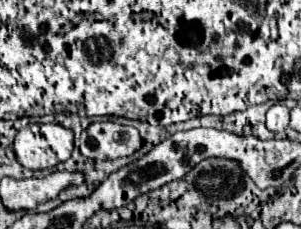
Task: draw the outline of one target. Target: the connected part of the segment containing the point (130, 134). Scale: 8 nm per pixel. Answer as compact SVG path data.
M114 121L92 123L80 135L80 153L88 159L118 159L136 153L142 147L142 139L132 125L120 125Z

